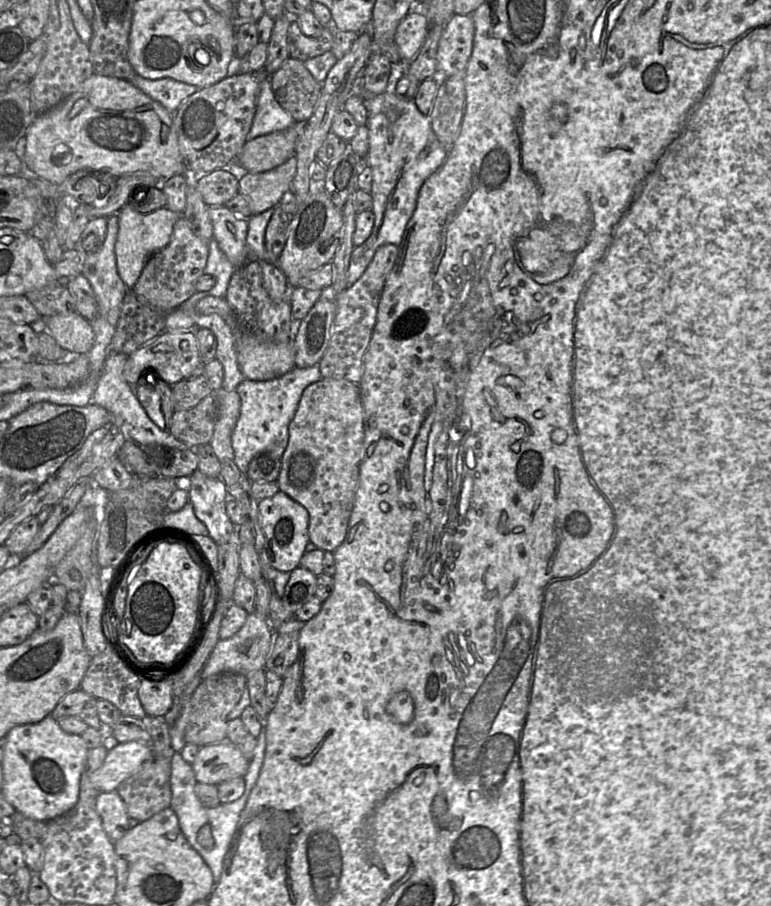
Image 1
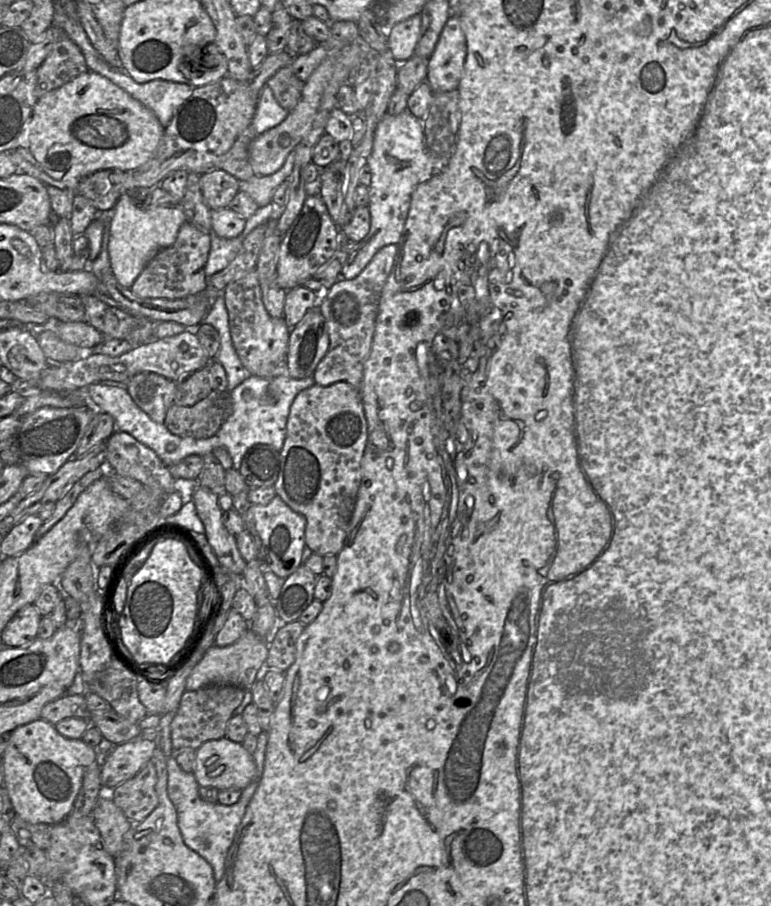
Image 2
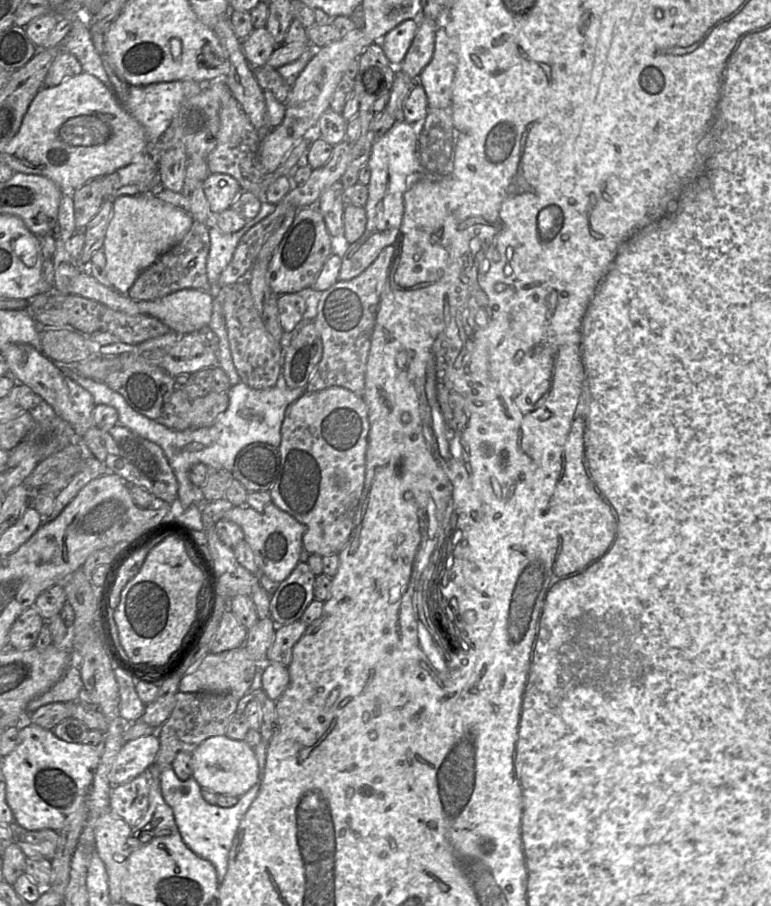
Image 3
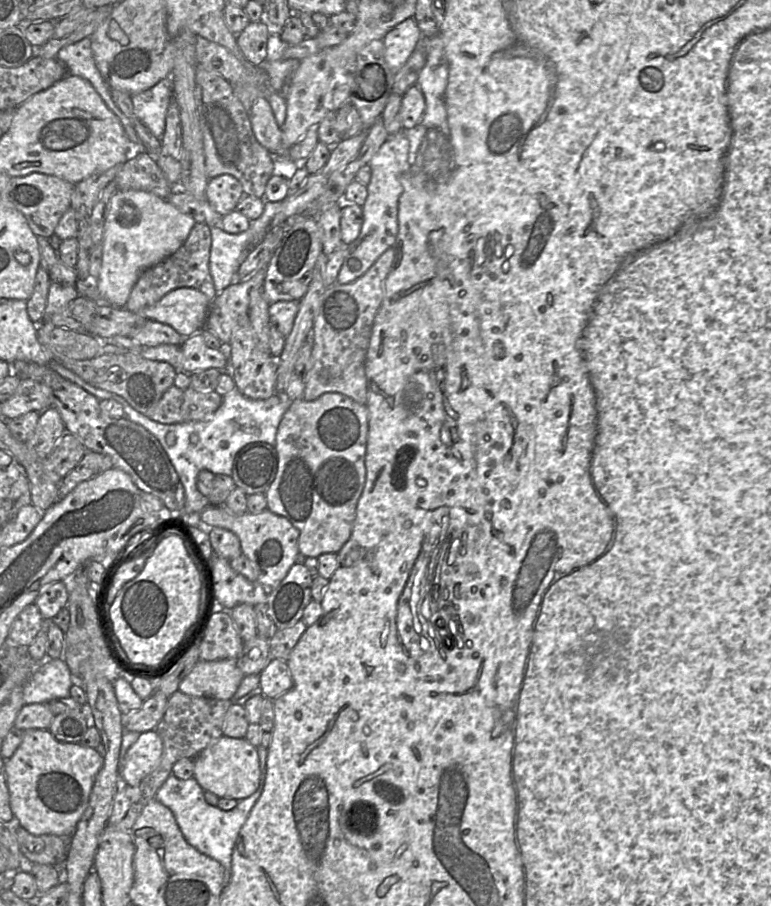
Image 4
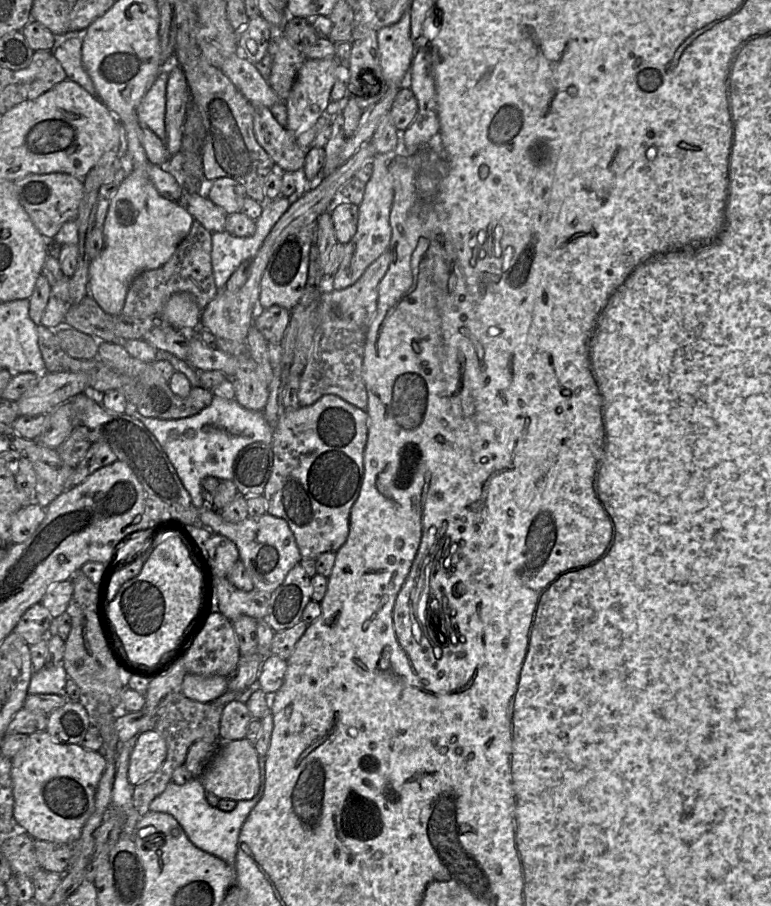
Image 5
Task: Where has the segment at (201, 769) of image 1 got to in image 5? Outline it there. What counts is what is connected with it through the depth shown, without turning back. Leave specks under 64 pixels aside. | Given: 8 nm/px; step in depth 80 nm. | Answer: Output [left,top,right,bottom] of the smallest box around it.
[199,738,260,801]

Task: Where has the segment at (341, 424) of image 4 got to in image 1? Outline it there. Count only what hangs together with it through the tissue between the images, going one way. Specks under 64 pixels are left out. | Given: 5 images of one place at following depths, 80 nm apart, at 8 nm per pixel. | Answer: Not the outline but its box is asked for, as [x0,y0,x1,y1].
[279,378,365,552]

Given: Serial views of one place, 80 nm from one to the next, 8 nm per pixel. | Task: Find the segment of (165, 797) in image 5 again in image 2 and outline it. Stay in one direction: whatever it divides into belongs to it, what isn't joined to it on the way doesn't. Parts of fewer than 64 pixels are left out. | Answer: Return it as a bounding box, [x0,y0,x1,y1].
[157,712,268,883]

